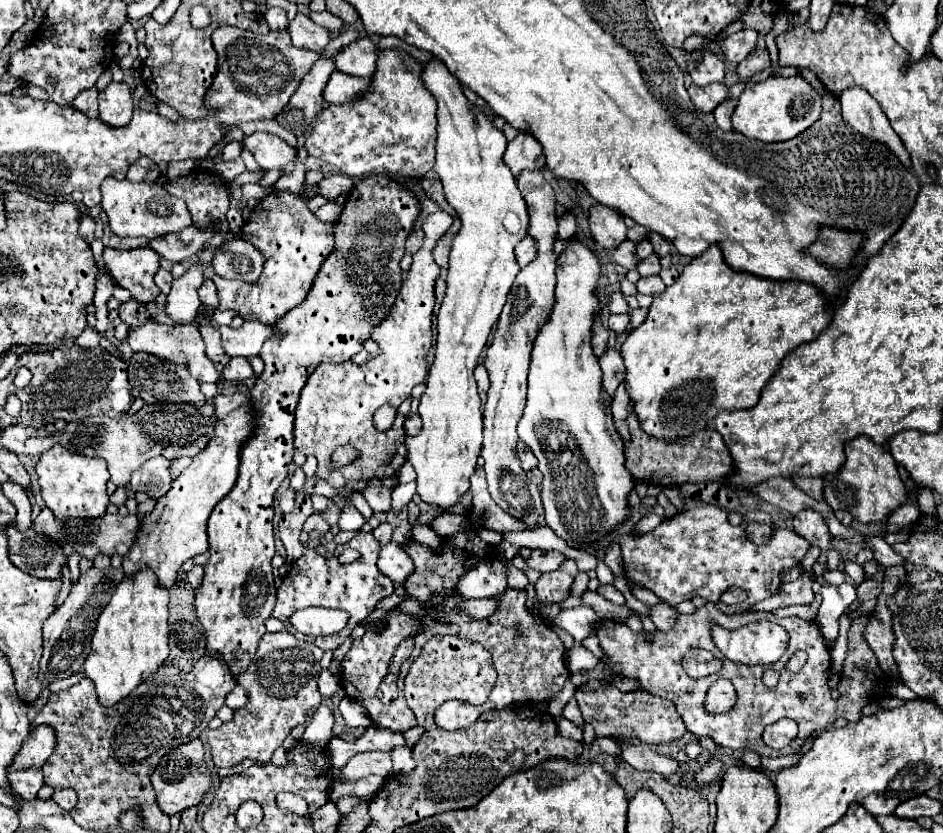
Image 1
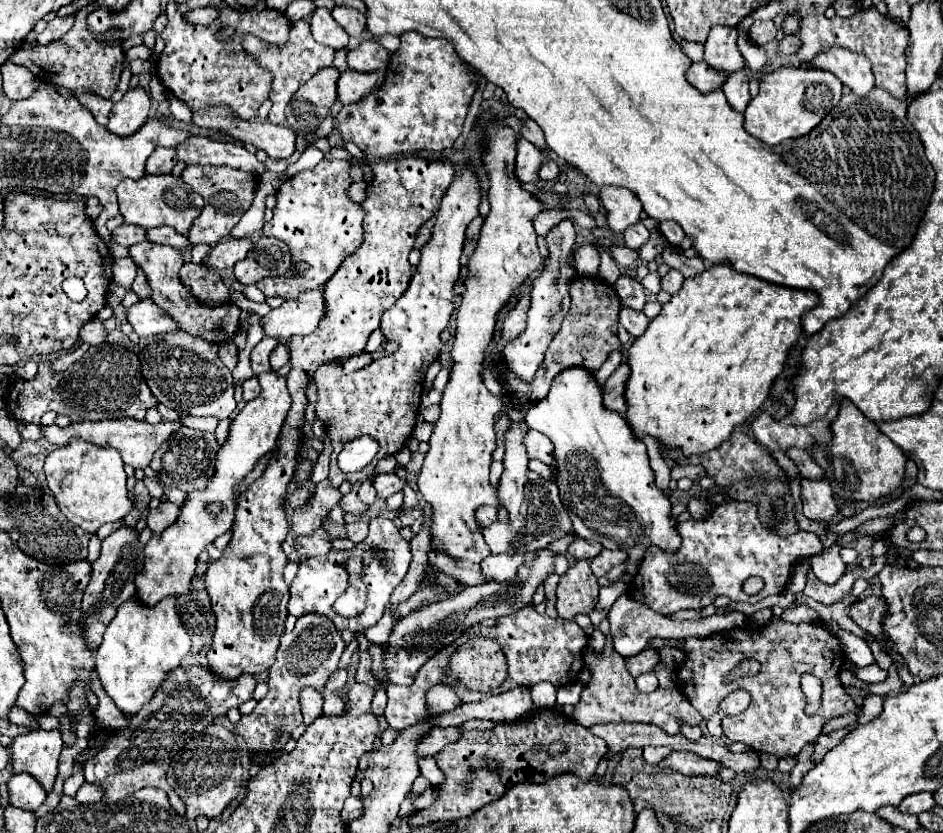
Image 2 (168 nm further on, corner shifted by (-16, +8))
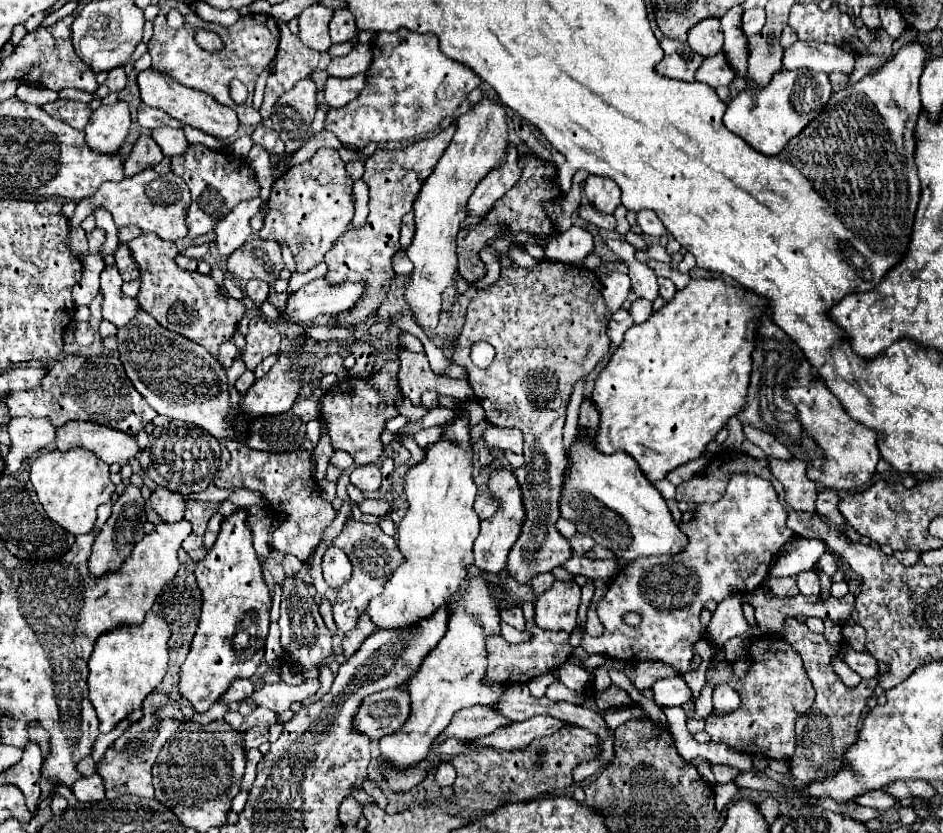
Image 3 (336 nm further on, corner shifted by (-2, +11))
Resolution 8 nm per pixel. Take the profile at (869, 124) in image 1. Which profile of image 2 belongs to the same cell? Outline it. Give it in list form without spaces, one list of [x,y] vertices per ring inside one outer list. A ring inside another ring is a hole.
[[[830,47],[828,51],[822,51],[820,55],[816,55],[816,59],[804,63],[804,67],[830,71],[842,81],[842,85],[850,87],[858,97],[866,97],[874,87],[870,61],[864,55],[842,47]]]

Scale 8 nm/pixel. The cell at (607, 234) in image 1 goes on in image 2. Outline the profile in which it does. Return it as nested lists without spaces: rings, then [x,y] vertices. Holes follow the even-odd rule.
[[[602,187],[600,189],[600,201],[606,209],[608,227],[614,233],[624,233],[626,227],[640,221],[642,203],[630,189],[624,187]]]

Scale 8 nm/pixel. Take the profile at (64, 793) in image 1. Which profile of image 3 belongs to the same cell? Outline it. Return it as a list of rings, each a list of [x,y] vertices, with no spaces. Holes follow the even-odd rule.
[[[98,774],[92,776],[84,776],[78,782],[74,782],[72,786],[72,794],[76,796],[76,800],[80,802],[98,802],[104,798],[104,784],[102,778]]]

